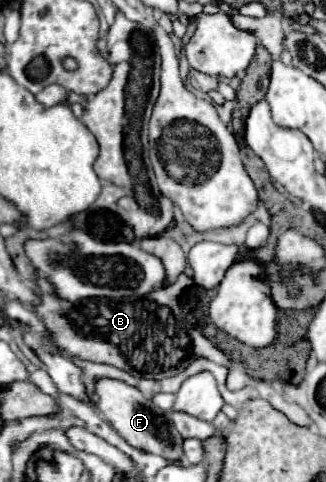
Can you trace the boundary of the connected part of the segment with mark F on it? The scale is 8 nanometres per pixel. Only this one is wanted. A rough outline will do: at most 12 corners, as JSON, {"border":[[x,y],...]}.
{"border":[[98,379],[100,415],[122,439],[184,457],[174,423],[136,387]]}

